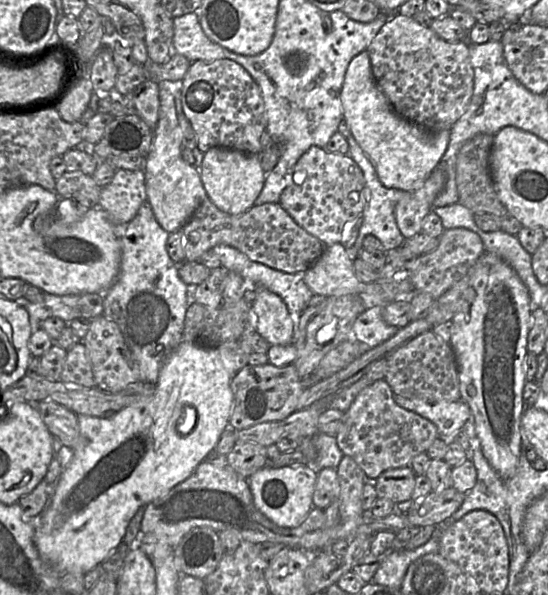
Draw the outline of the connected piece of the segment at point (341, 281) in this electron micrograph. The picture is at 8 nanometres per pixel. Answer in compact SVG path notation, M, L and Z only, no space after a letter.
M343 244L325 246L322 255L304 273L308 288L318 296L360 294L362 285L353 269L353 258Z

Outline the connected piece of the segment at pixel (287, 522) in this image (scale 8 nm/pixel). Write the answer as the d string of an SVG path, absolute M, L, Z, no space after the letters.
M266 465L252 474L248 485L257 509L280 527L298 527L313 507L318 471L311 465L273 467Z

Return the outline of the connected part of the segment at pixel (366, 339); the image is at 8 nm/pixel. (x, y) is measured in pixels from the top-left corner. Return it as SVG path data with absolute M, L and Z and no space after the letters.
M383 306L365 308L356 318L352 327L352 336L369 348L378 346L394 336L398 329L387 324L382 317Z

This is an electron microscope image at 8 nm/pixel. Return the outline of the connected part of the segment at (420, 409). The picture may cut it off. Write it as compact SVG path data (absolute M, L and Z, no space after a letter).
M394 394L394 401L402 408L433 422L442 439L451 439L455 432L462 429L466 421L472 417L469 405L462 399L428 403Z

